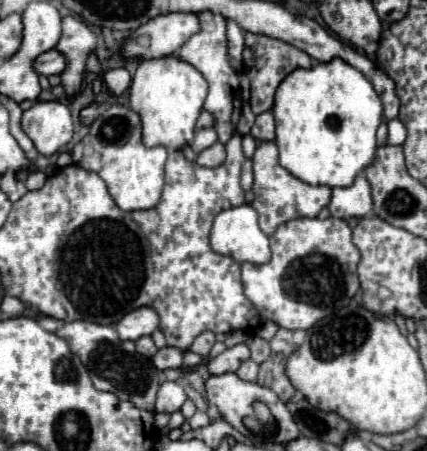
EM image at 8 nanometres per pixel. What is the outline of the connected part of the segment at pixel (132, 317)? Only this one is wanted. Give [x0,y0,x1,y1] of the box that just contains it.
[116,307,158,341]

